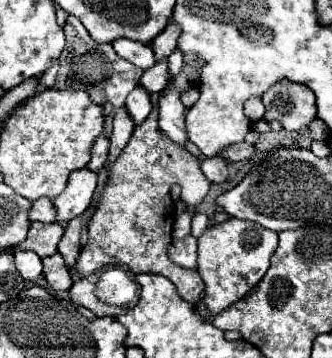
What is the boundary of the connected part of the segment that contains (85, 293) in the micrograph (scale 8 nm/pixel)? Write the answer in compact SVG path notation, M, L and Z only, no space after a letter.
M100 270L100 272L94 272L94 274L88 276L88 278L80 278L80 280L76 280L76 282L72 284L72 288L70 288L70 298L72 298L74 304L80 304L80 306L92 310L96 316L118 316L118 314L124 314L128 308L132 308L132 306L136 304L136 302L130 302L128 306L110 306L110 304L100 302L100 300L96 298L96 294L94 294L96 280L98 280L100 274L102 274L102 270Z

